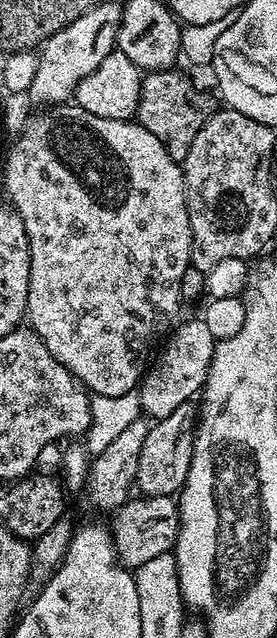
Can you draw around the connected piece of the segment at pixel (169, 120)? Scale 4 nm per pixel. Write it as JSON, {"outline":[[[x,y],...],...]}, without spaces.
{"outline":[[[176,69],[150,71],[141,78],[135,118],[143,127],[150,129],[158,141],[162,141],[175,163],[183,164],[190,145],[194,145],[194,137],[198,137],[202,125],[212,114],[214,104],[202,92],[196,91],[195,85],[186,76],[178,72]]]}

